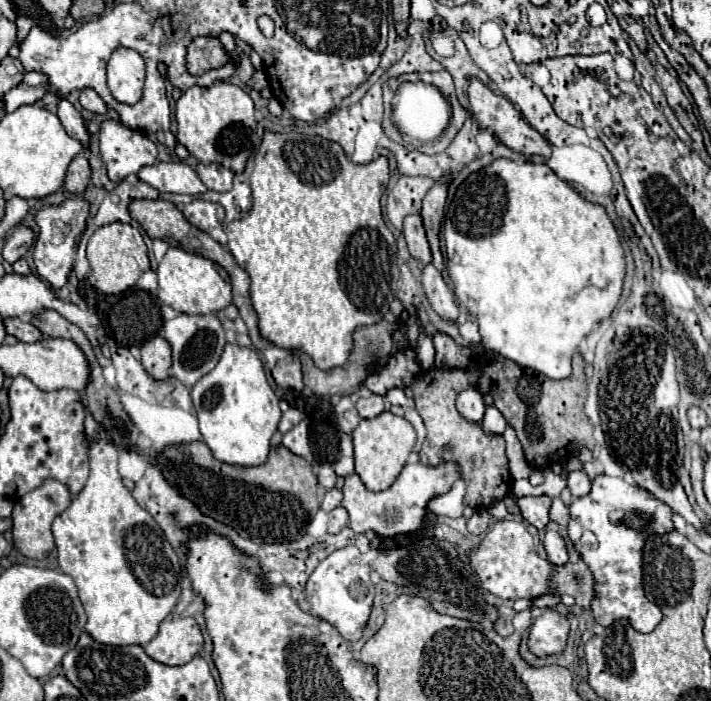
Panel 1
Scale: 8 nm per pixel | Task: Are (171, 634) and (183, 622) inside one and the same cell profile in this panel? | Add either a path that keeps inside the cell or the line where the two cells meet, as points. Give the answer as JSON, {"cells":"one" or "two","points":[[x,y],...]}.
{"cells":"one","points":[[177,628]]}

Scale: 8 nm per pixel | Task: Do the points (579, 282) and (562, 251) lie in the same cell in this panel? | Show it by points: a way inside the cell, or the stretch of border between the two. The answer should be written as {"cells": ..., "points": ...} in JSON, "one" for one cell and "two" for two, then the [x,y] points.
{"cells":"one","points":[[569,265]]}

